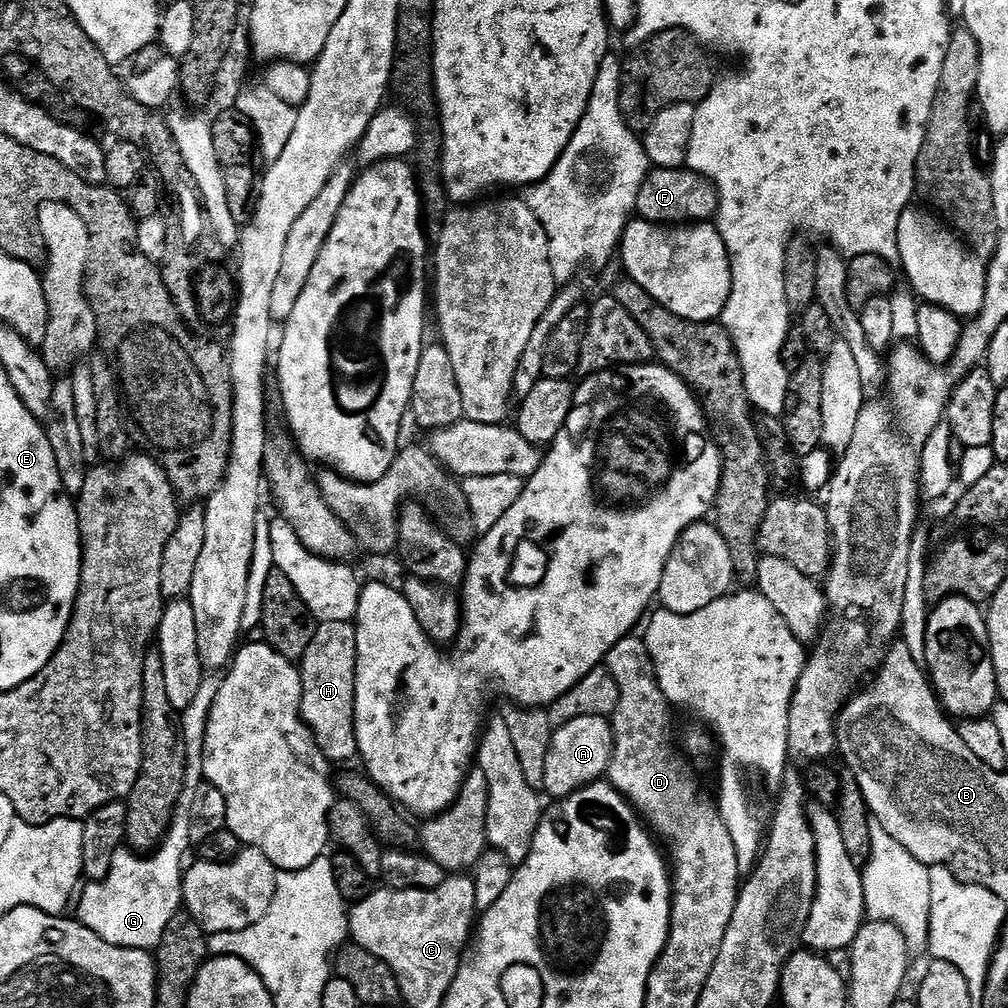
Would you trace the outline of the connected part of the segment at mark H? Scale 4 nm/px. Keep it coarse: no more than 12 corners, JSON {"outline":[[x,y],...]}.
{"outline":[[355,623],[299,661],[304,723],[329,761],[356,750]]}

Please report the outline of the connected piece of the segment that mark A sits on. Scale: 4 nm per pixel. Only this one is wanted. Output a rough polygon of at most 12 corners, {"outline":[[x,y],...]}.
{"outline":[[574,718],[552,733],[543,791],[567,798],[612,760],[612,725]]}

